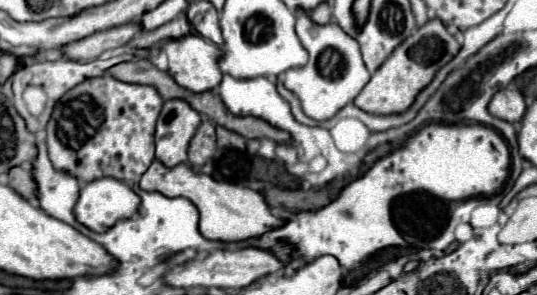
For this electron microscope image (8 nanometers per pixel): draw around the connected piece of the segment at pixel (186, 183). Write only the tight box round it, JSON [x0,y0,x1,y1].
[140,160,284,242]

